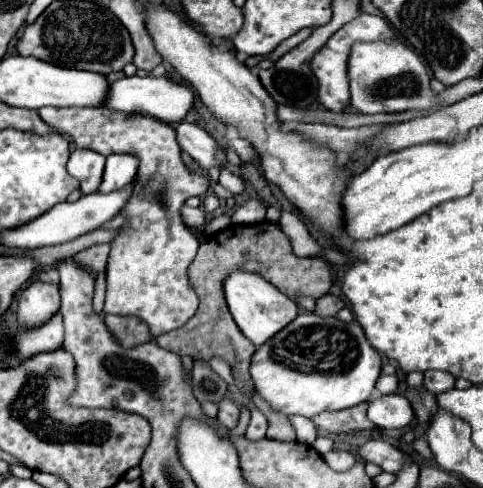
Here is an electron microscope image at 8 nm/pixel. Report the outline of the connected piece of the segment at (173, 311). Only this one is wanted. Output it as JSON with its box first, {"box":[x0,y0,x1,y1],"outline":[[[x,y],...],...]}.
{"box":[38,108,210,340],"outline":[[[40,108],[38,114],[42,120],[74,138],[76,148],[88,148],[102,156],[110,154],[136,154],[140,158],[138,176],[136,176],[136,194],[144,194],[148,202],[128,202],[124,208],[124,214],[128,222],[124,224],[124,230],[120,236],[112,240],[112,250],[108,258],[108,290],[106,290],[106,304],[104,314],[120,314],[120,316],[136,316],[140,318],[148,328],[154,340],[160,334],[166,334],[170,330],[176,330],[184,326],[198,308],[198,296],[192,290],[190,278],[188,278],[188,266],[192,264],[196,250],[198,250],[198,238],[190,232],[190,228],[180,218],[180,208],[190,196],[202,196],[210,182],[202,174],[192,174],[180,154],[180,146],[176,142],[174,128],[166,122],[158,122],[156,118],[142,116],[142,114],[124,114],[110,108]]]}

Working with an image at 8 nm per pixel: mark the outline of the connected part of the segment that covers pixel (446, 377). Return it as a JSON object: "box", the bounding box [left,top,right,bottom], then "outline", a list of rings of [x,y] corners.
{"box":[424,370,454,394],"outline":[[[428,370],[424,372],[424,386],[432,394],[440,394],[446,390],[454,388],[454,376],[450,372],[440,372],[440,370]]]}

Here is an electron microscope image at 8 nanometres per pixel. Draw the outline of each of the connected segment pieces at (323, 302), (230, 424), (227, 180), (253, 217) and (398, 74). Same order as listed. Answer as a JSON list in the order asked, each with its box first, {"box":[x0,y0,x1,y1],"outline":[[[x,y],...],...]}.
[{"box":[316,294,346,316],"outline":[[[326,294],[326,296],[322,296],[322,298],[316,300],[316,314],[336,316],[338,310],[342,310],[344,306],[346,306],[346,304],[344,304],[340,298],[336,298],[336,296],[332,296],[332,294]]]},{"box":[218,398,240,430],"outline":[[[228,398],[220,400],[220,402],[218,402],[218,406],[220,406],[218,420],[220,420],[228,430],[236,428],[236,424],[238,424],[238,414],[240,414],[240,406],[238,406],[236,402],[228,400]]]},{"box":[220,168,244,196],"outline":[[[224,168],[222,172],[220,172],[220,184],[226,188],[226,190],[230,190],[234,196],[236,194],[242,194],[244,192],[244,180],[242,178],[238,178],[238,176],[234,176],[228,168]]]},{"box":[232,198,266,224],"outline":[[[252,198],[232,214],[232,224],[256,224],[264,222],[264,216],[266,216],[266,206],[260,200]]]},{"box":[348,40,436,114],"outline":[[[402,40],[390,42],[354,42],[348,56],[350,106],[362,114],[426,110],[436,104],[436,94],[430,88],[430,72],[422,58]]]}]

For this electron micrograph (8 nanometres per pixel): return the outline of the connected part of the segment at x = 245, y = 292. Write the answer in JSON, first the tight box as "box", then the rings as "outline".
{"box":[224,272,298,346],"outline":[[[234,272],[224,282],[224,294],[228,308],[234,316],[234,322],[238,328],[246,334],[246,338],[254,346],[262,346],[268,338],[272,338],[276,332],[280,332],[286,324],[290,324],[298,316],[298,306],[288,296],[284,296],[276,286],[272,286],[268,280],[264,280],[258,274],[252,272]]]}

